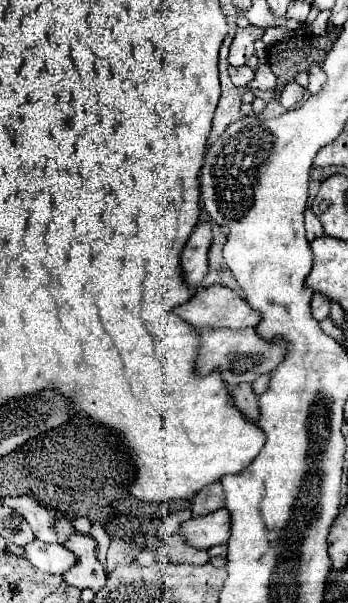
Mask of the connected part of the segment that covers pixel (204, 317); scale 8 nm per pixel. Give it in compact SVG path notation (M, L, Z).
M225 286L199 288L197 294L173 308L177 316L195 328L253 328L261 322L261 314L253 310L247 300Z

